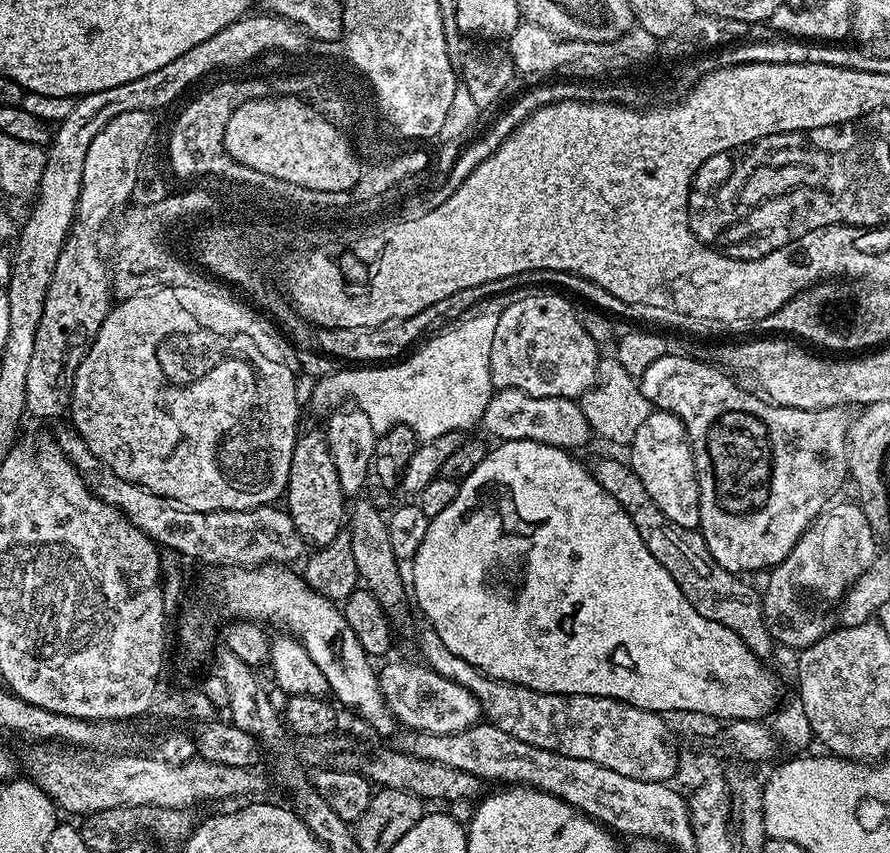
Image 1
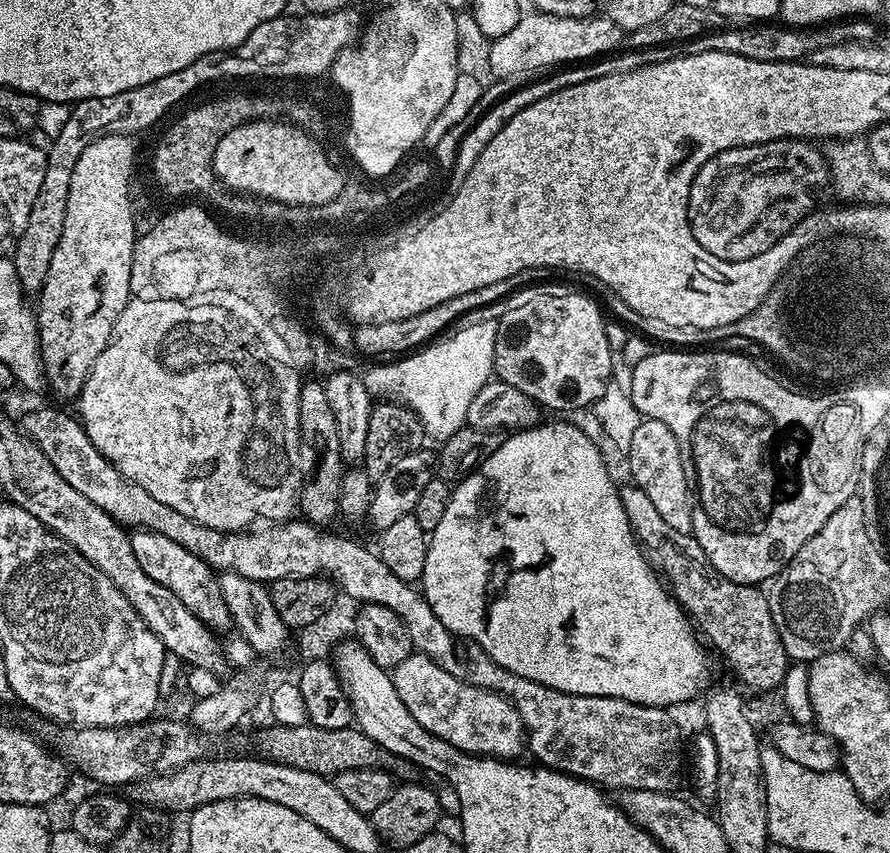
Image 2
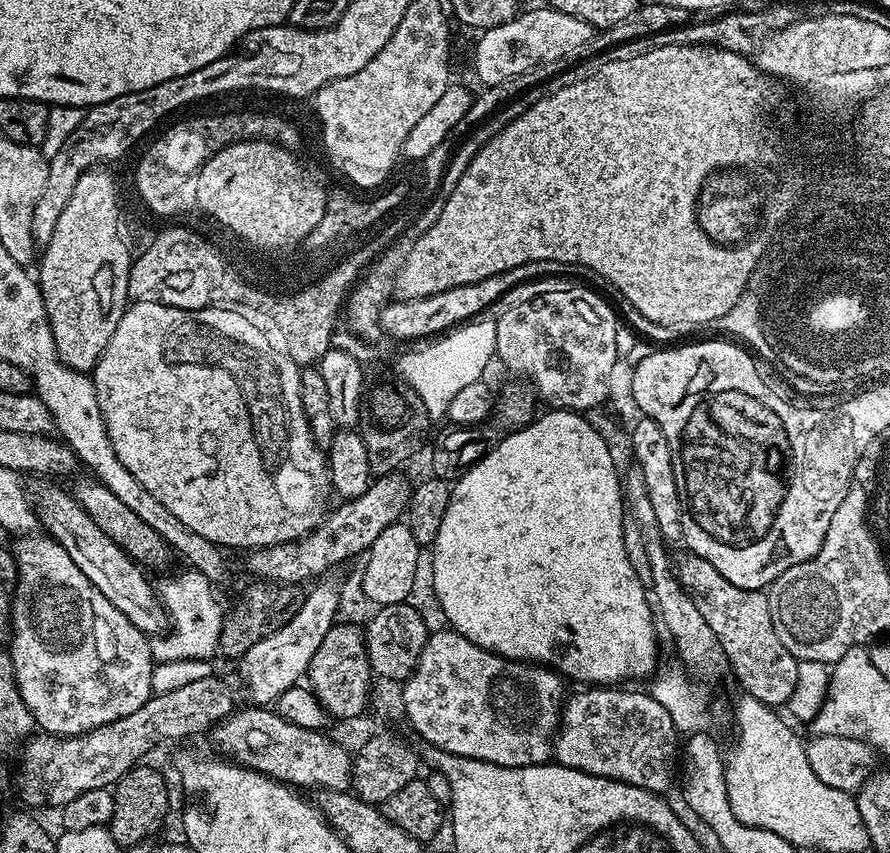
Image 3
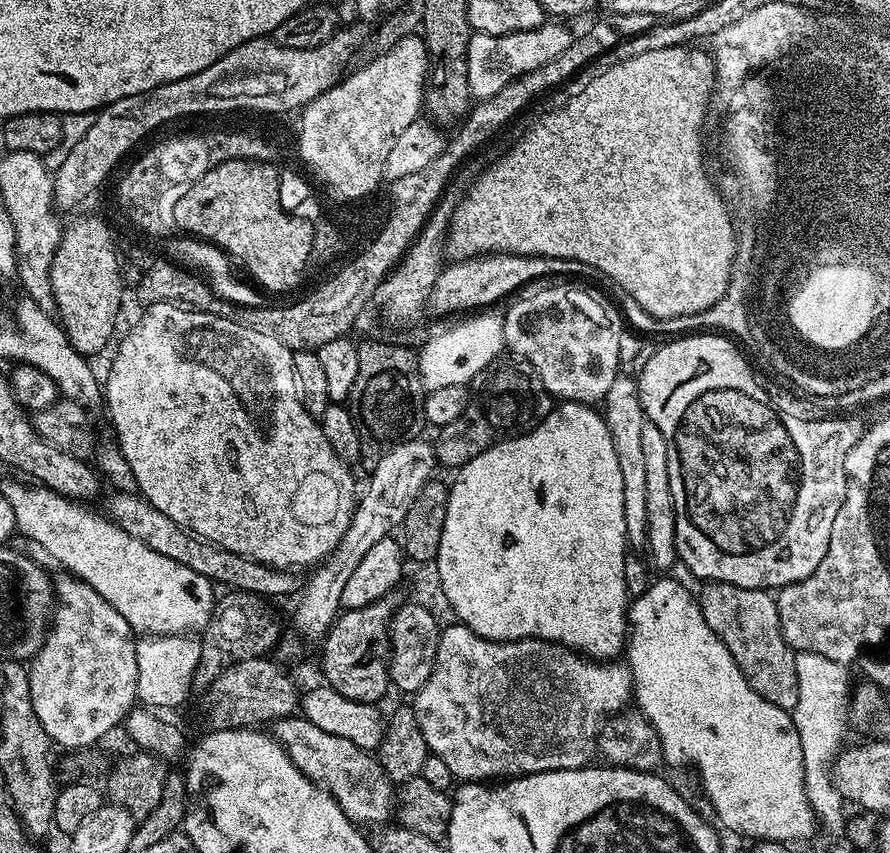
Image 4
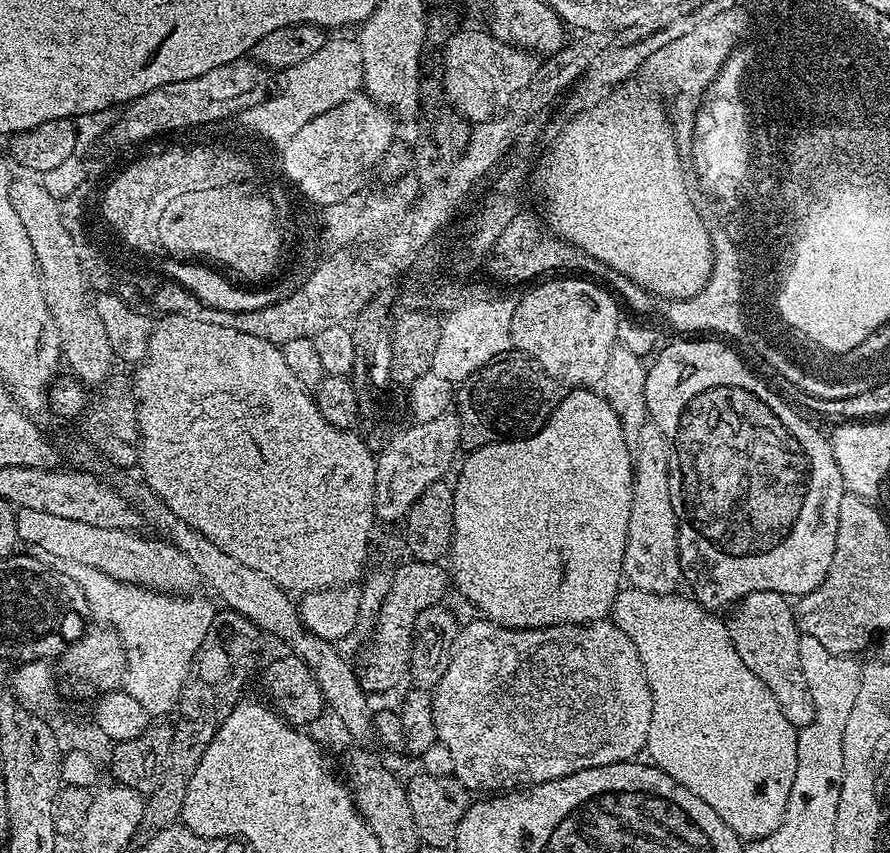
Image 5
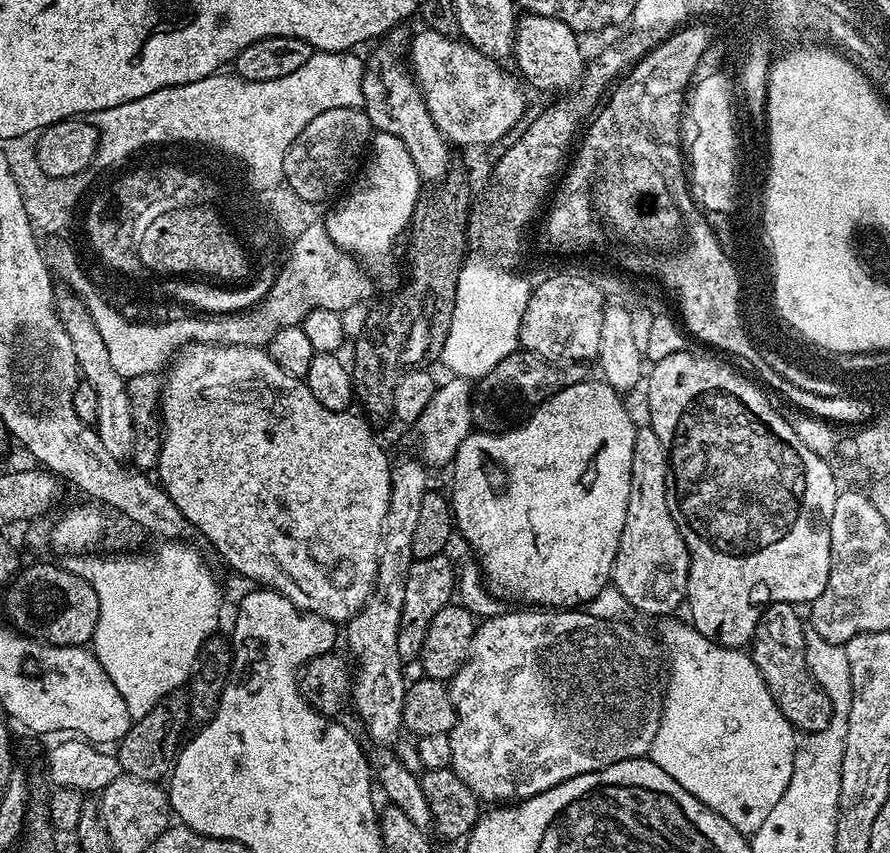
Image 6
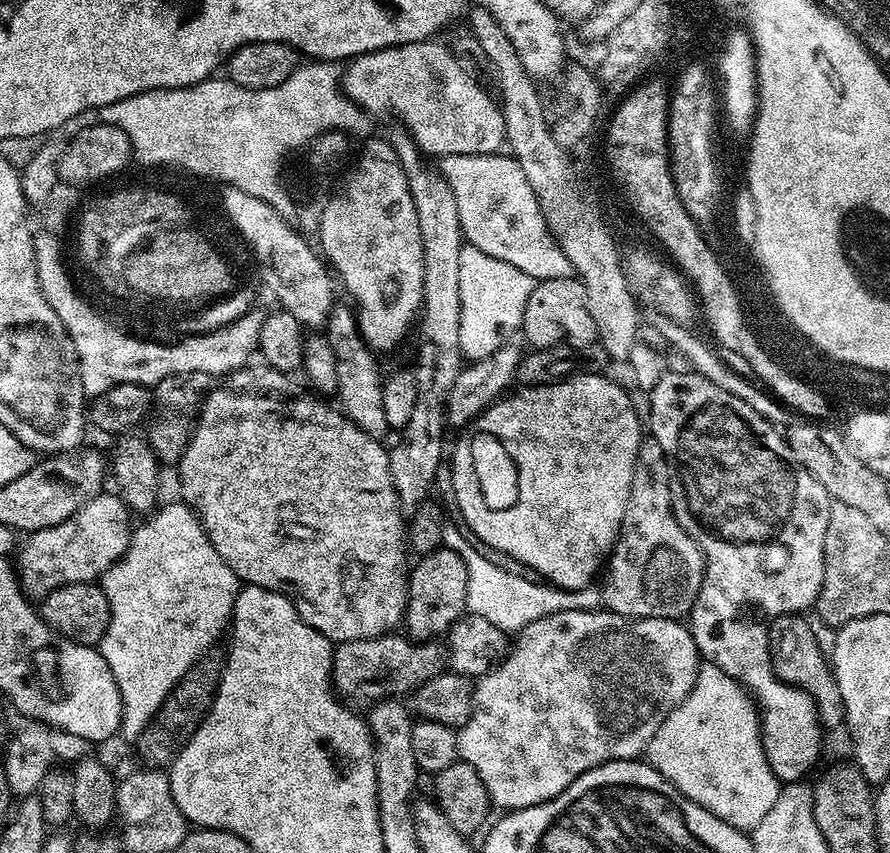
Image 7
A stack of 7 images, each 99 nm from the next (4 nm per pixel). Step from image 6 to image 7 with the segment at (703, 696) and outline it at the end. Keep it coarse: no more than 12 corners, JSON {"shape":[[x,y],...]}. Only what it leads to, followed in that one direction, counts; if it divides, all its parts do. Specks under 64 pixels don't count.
{"shape":[[701,663],[646,760],[745,834],[782,787],[756,701]]}

